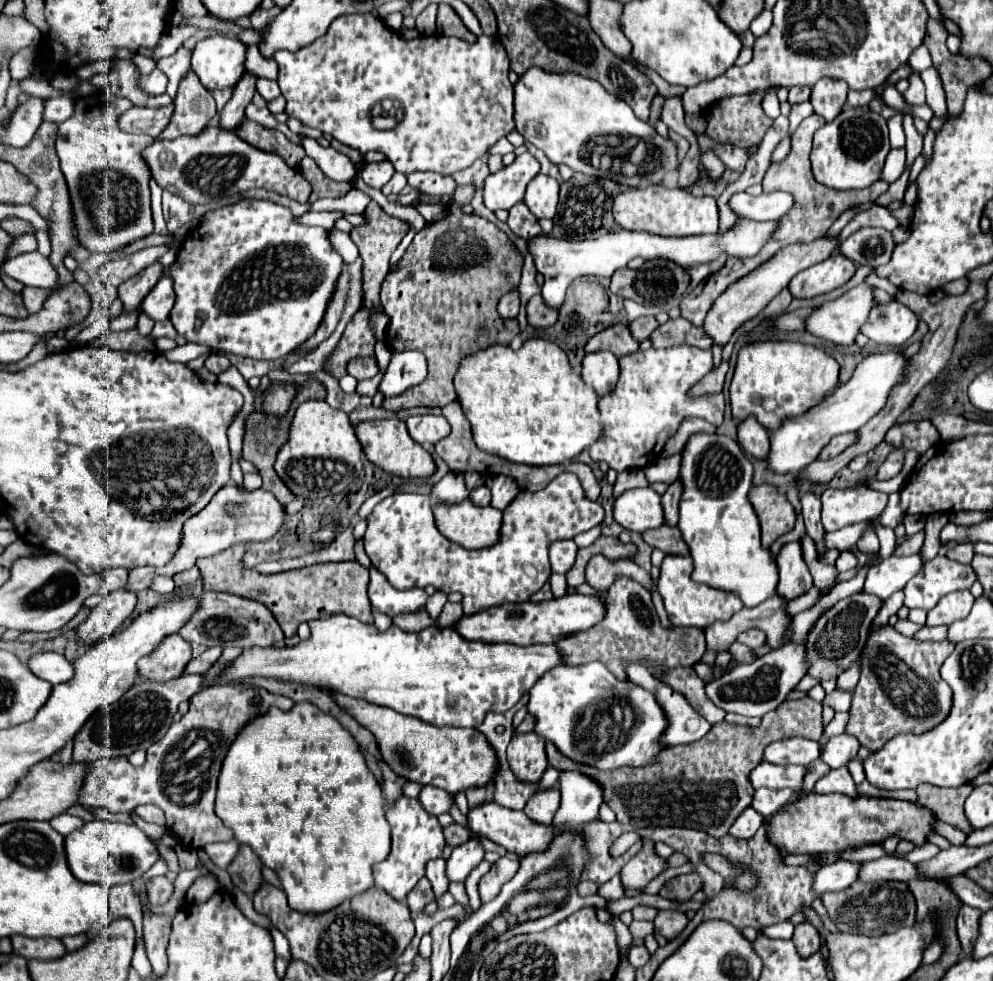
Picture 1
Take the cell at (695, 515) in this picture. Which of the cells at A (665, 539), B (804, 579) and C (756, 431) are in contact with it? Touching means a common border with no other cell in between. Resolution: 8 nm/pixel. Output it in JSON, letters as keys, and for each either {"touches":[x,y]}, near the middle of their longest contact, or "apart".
{"A":{"touches":[684,540]},"B":{"touches":[778,576]},"C":{"touches":[741,447]}}

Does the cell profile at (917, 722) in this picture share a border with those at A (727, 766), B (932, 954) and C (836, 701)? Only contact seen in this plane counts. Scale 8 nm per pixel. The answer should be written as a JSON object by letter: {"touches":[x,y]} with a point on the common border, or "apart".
{"A":{"touches":[847,722]},"B":"apart","C":{"touches":[851,700]}}

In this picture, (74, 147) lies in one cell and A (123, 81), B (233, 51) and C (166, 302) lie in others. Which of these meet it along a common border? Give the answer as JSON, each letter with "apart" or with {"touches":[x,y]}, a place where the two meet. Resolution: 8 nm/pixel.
{"A":{"touches":[120,97]},"B":"apart","C":"apart"}

